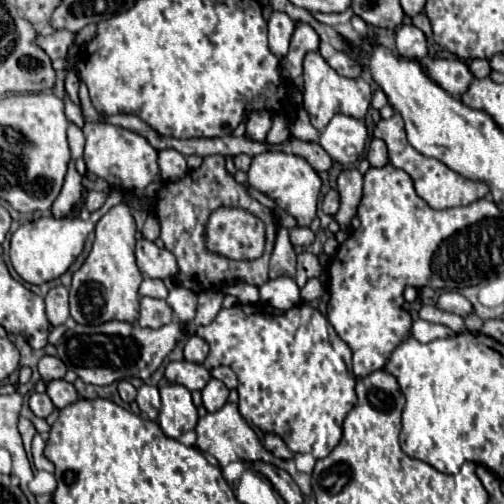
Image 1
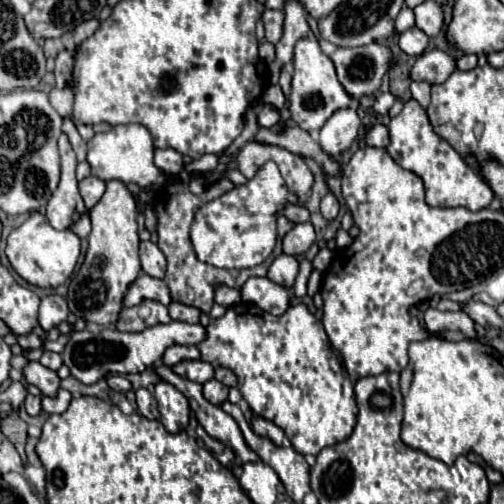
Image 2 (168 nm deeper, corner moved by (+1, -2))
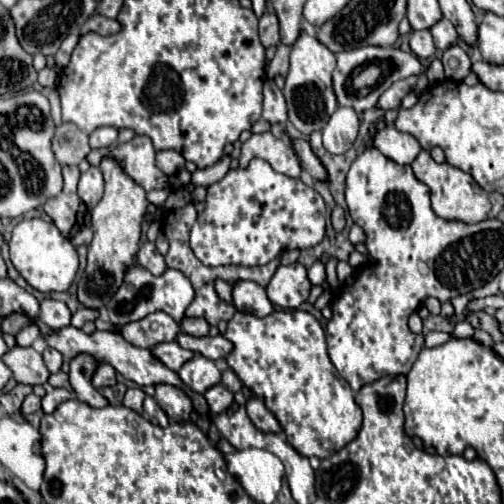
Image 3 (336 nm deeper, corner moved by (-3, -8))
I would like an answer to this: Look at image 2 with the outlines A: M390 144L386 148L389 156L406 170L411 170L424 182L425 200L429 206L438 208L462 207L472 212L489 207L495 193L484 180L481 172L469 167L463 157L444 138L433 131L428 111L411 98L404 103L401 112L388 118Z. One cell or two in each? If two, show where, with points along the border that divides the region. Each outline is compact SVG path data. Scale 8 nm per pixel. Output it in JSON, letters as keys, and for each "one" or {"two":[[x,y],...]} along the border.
{"A":"one"}

